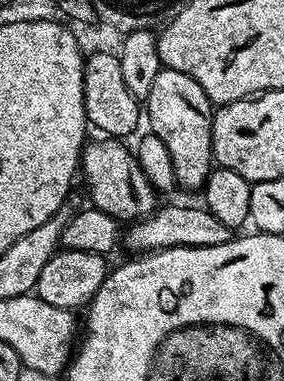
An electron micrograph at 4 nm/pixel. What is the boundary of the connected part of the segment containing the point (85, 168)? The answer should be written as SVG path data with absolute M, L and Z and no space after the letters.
M97 138L94 142L86 143L81 153L81 163L79 165L80 175L85 175L85 184L89 187L88 203L94 208L103 210L107 214L114 216L118 222L136 222L144 220L146 216L153 215L159 207L159 193L157 189L147 182L147 174L137 165L137 157L132 151L124 148L122 141L117 138Z

